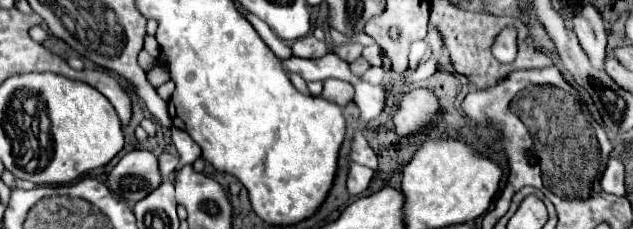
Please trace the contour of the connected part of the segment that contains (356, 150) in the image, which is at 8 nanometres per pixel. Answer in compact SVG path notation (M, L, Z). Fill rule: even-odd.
M359 127L359 129L353 133L349 157L351 157L351 161L355 161L355 163L367 165L367 167L371 167L371 169L377 169L377 155L375 155L373 149L367 145L367 139L363 137L363 127Z

